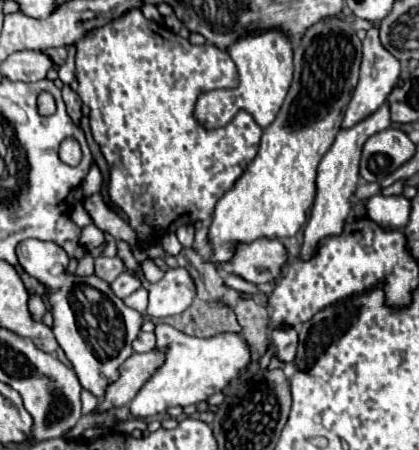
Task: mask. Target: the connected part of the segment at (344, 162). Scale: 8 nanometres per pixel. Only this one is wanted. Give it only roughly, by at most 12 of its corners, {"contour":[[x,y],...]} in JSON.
{"contour":[[388,103],[342,129],[320,161],[302,261],[342,233],[360,149],[390,127]]}

